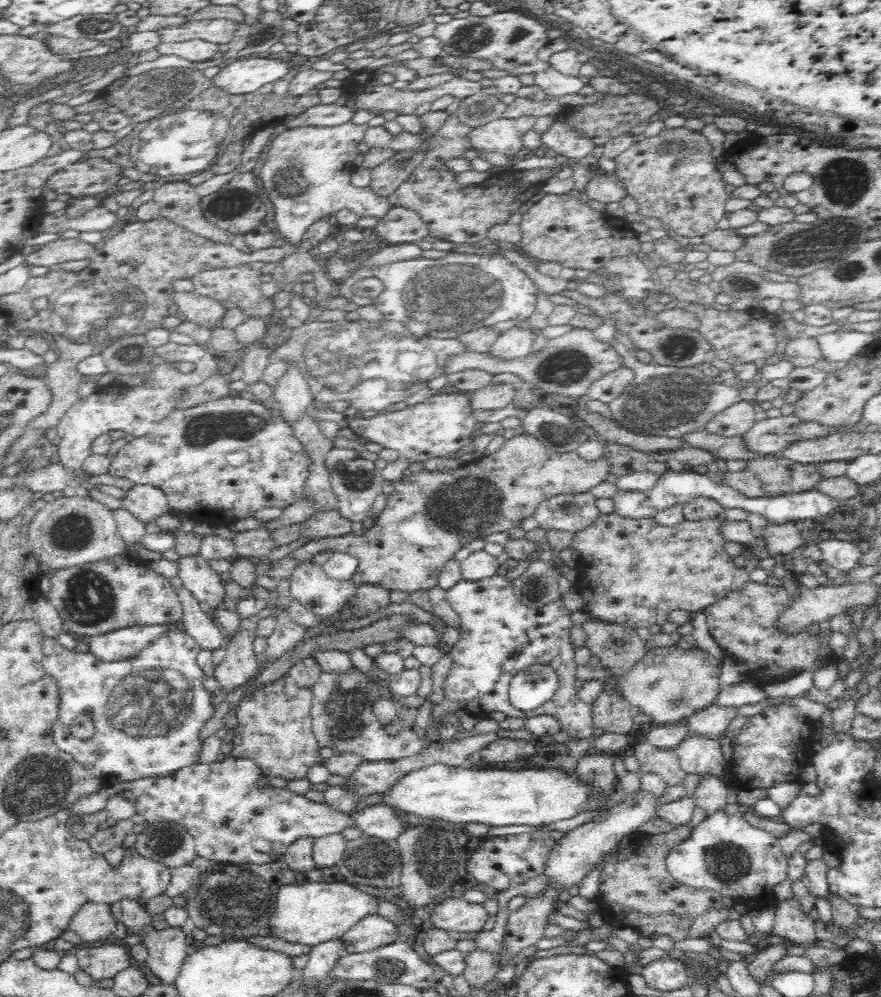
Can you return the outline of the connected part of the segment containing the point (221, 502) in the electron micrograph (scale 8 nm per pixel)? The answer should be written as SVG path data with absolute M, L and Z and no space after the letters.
M228 395L170 412L148 434L134 437L112 455L107 473L114 478L126 478L132 484L152 485L163 490L171 510L192 514L196 522L216 518L216 522L233 524L253 517L254 512L262 508L273 506L283 509L302 499L308 468L310 457L293 435L293 428L288 422L258 400Z

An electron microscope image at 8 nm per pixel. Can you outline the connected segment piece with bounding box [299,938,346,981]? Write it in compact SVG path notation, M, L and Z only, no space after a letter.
M342 938L317 944L310 949L307 954L308 962L299 973L306 980L322 980L325 978L326 973L332 970L337 959L345 953L346 950L344 949Z

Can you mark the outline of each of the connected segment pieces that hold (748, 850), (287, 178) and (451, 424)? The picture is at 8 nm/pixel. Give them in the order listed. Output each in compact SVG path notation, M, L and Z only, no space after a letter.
M719 810L693 827L688 838L670 850L666 865L668 872L680 884L692 889L712 890L721 897L748 898L750 904L746 904L746 907L756 908L756 906L777 904L777 900L774 900L774 886L788 879L789 857L780 847L778 837L750 825L738 812L730 816L725 811Z
M350 121L340 126L297 126L286 130L279 129L278 136L270 140L268 154L263 156L266 160L262 164L262 170L258 180L262 180L261 189L268 195L275 210L275 220L278 228L276 233L292 245L303 243L303 235L312 224L323 219L329 219L329 215L338 210L348 209L358 217L376 217L380 220L391 207L387 196L376 195L372 190L361 190L351 183L352 173L356 169L356 156L358 144L362 142L365 132L369 129L368 123L356 125Z
M439 393L403 410L381 412L370 418L354 416L348 419L348 423L350 429L366 442L376 442L382 448L396 450L400 457L408 458L410 462L426 462L430 458L452 454L470 444L477 421L472 415L468 395Z

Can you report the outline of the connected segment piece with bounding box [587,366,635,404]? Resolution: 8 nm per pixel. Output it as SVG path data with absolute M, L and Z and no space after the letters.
M622 367L606 374L600 380L596 380L587 391L588 398L592 400L600 400L600 402L612 402L618 398L620 394L624 394L624 390L635 379L634 372L631 368Z

